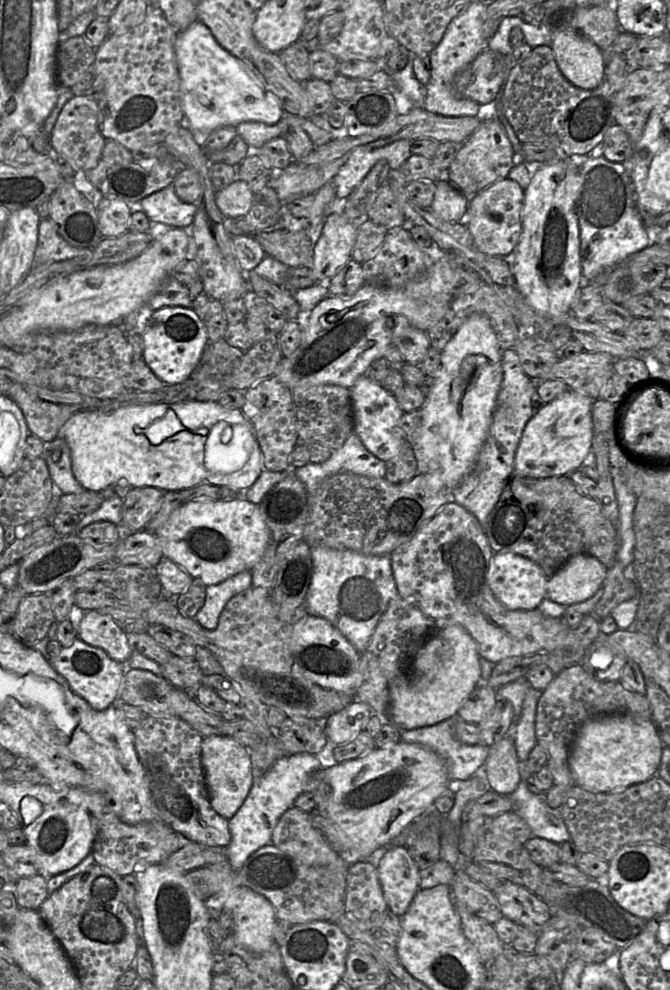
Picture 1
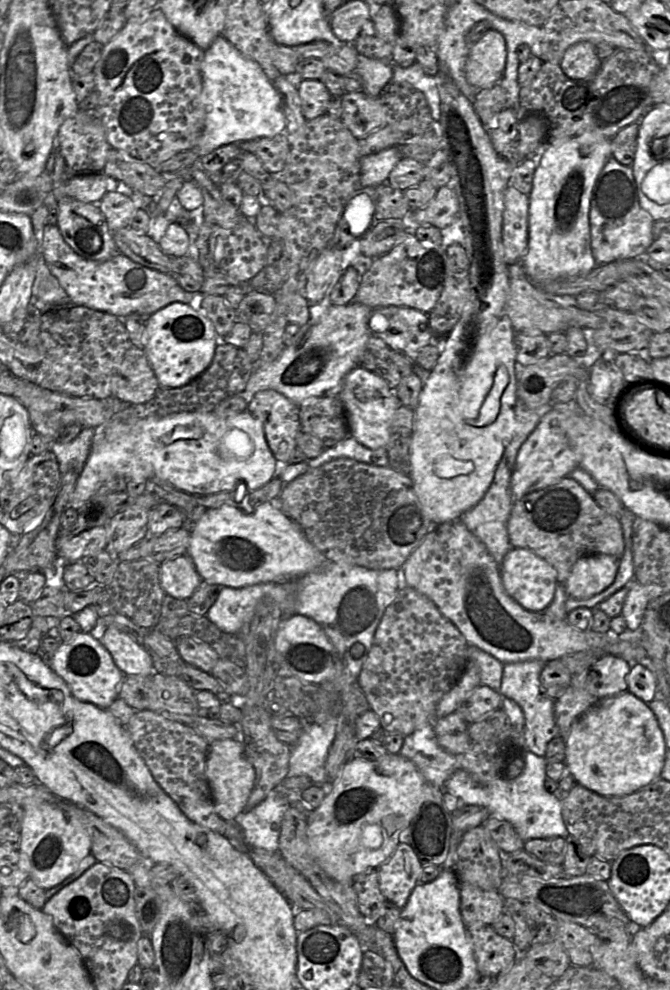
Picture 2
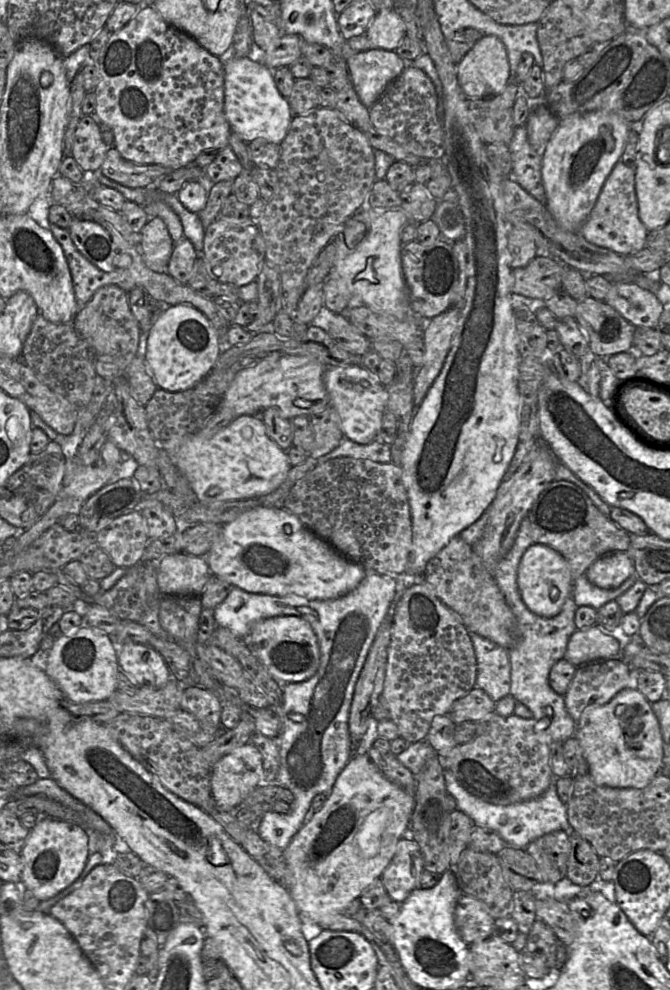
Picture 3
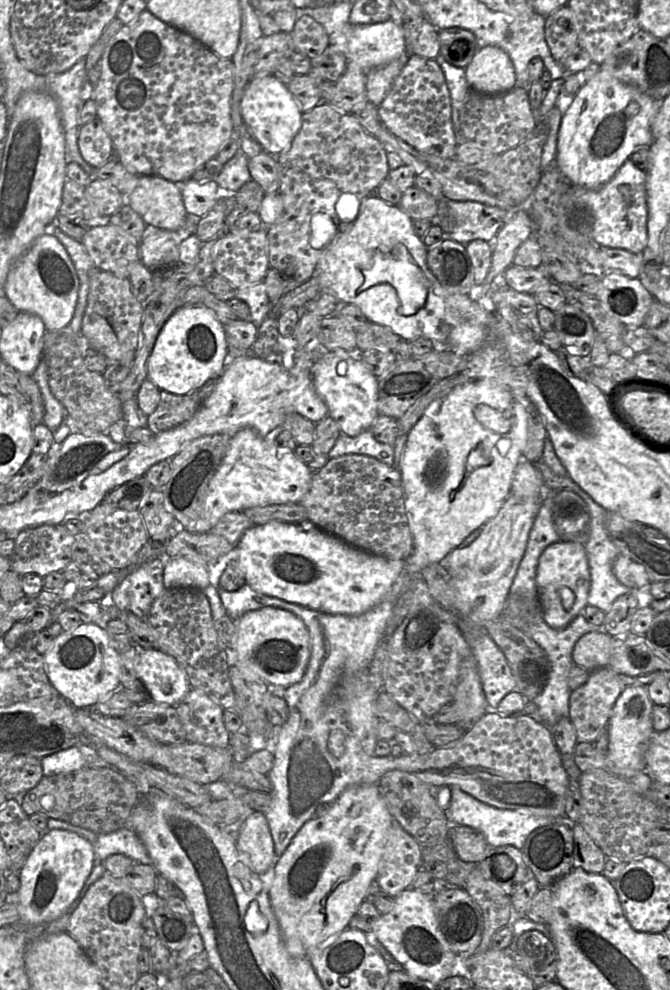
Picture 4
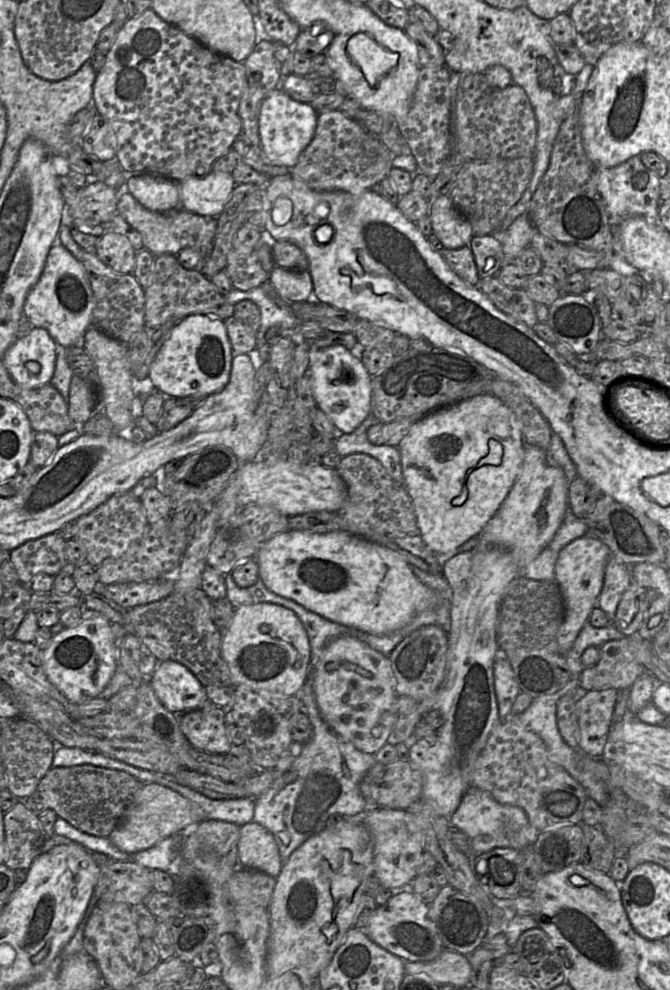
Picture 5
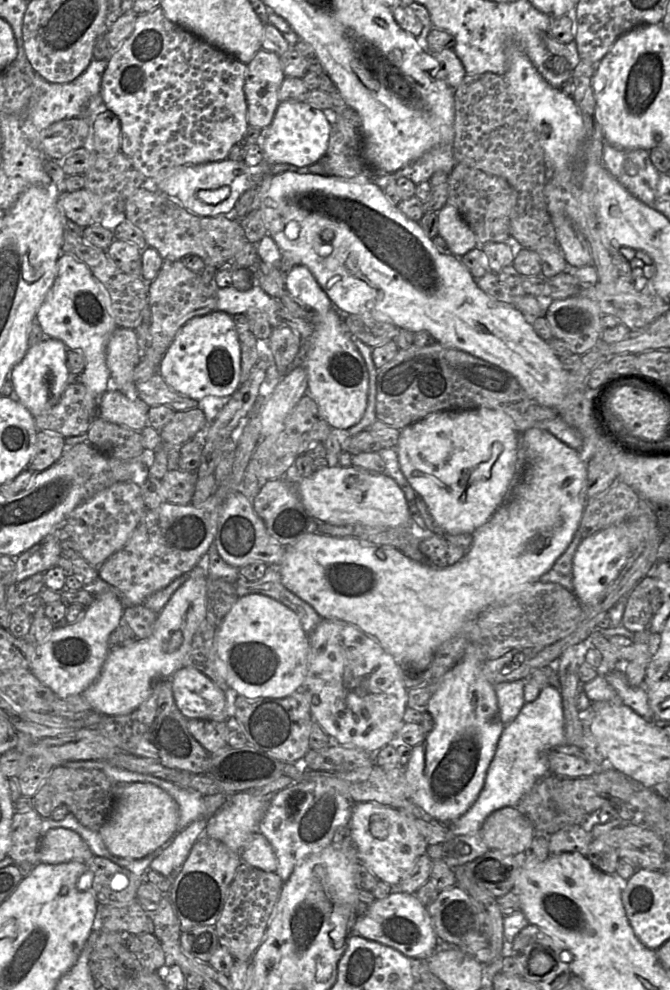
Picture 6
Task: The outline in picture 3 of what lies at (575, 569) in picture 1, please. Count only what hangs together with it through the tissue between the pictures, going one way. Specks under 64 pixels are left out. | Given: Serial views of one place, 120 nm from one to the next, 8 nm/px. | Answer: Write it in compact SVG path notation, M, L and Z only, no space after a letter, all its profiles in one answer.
M627 552L606 554L593 562L586 571L587 579L602 589L616 589L635 573L634 563Z

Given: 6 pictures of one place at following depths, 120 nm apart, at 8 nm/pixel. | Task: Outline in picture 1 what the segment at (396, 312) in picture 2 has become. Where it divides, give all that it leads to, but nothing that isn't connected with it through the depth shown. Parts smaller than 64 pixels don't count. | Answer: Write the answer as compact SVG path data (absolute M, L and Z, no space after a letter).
M393 316L392 345L397 347L406 362L421 365L430 341L426 331L413 327L403 316Z

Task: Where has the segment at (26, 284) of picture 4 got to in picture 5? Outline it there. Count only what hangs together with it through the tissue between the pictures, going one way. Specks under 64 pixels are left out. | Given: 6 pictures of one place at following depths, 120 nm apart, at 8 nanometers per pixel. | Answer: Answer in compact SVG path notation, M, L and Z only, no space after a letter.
M54 244L39 280L26 297L23 315L34 327L47 330L56 345L83 347L84 334L91 327L93 309L94 297L83 264L62 244Z

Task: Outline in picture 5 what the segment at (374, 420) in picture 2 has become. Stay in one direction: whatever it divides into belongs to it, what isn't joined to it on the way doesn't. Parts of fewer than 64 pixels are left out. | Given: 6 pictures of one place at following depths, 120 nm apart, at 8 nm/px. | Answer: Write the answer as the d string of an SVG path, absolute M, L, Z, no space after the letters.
M334 344L320 349L310 367L313 393L319 407L342 433L352 433L372 414L372 376L346 347Z

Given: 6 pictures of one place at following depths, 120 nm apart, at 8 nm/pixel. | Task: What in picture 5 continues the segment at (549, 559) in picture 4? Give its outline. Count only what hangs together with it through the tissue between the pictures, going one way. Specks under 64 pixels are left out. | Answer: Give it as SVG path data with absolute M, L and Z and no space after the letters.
M588 534L573 540L560 551L555 564L554 579L561 590L565 605L564 620L556 639L559 654L563 655L573 646L582 627L588 622L592 609L597 606L603 587L605 567L610 557L608 546Z

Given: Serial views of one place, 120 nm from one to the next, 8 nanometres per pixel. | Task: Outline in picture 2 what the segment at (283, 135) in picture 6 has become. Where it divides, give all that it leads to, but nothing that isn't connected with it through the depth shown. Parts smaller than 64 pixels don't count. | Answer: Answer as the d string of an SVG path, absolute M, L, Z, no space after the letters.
M222 35L204 51L201 63L205 127L191 151L200 158L220 146L283 134L286 118L281 97L260 65L244 56Z

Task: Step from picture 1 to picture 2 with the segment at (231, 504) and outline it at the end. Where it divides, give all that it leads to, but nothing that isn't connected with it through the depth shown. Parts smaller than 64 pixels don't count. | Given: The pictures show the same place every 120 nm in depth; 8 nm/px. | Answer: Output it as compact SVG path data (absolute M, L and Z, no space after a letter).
M266 502L246 513L231 505L208 509L190 528L191 538L187 555L193 560L202 580L218 586L242 588L246 586L297 580L322 567L326 557L304 535L302 528L281 509Z

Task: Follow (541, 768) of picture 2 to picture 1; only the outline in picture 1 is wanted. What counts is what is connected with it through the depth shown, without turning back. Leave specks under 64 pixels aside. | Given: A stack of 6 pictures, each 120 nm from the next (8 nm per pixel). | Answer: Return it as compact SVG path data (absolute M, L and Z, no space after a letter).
M525 779L508 795L513 811L529 825L534 837L552 841L558 845L572 841L560 809L549 807L543 797L533 793Z

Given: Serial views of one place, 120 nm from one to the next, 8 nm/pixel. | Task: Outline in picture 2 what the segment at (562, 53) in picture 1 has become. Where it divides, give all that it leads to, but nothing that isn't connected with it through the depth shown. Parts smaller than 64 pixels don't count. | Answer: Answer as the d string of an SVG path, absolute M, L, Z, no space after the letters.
M582 41L565 51L559 65L563 73L571 79L588 79L600 68L601 59L593 43Z

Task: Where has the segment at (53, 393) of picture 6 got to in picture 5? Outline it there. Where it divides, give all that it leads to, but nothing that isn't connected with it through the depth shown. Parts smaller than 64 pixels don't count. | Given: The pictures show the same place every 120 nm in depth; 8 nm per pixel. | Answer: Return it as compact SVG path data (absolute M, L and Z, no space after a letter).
M33 327L28 335L17 338L5 351L2 363L20 386L33 389L50 384L56 363L57 345L47 330Z

